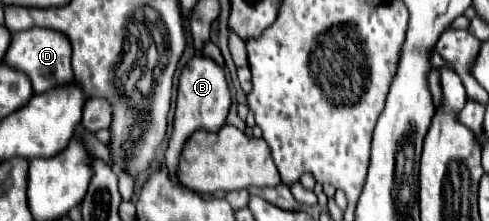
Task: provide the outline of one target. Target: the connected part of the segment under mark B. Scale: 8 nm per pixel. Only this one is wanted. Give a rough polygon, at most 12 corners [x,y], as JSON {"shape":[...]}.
{"shape":[[194,55],[178,81],[166,151],[172,183],[186,139],[218,131],[230,109],[224,69]]}

